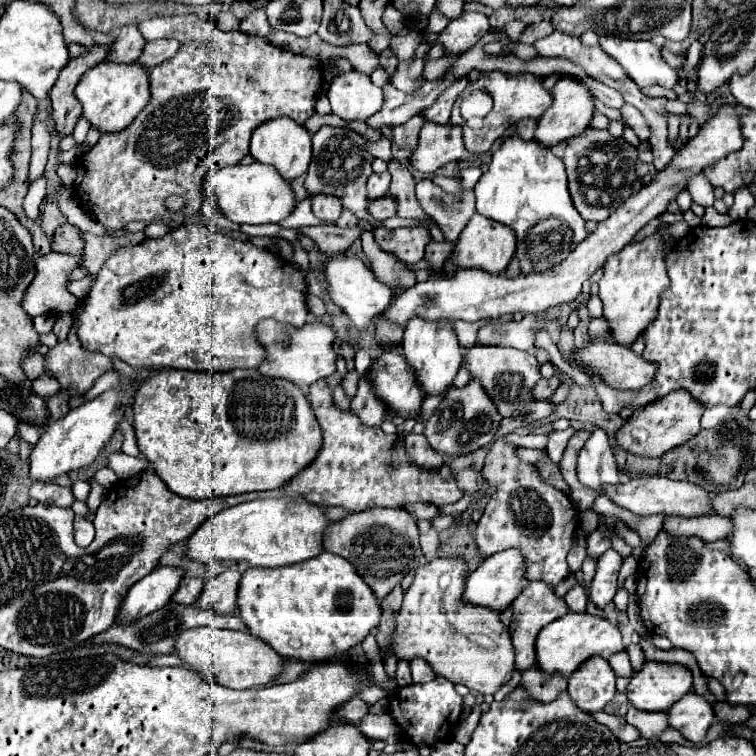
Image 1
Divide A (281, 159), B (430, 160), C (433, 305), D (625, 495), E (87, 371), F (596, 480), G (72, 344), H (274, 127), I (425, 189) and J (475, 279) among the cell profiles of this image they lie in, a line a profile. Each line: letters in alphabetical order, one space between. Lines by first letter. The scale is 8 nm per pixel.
A H
B
C J
D
E G
F
I

